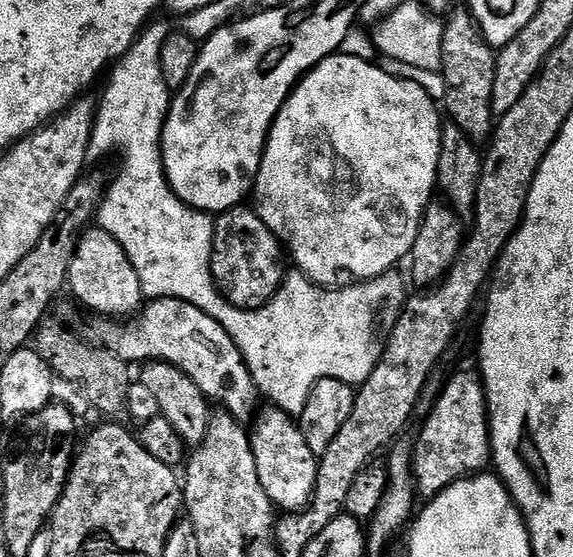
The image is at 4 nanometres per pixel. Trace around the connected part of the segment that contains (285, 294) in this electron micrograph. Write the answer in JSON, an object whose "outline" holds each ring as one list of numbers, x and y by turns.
{"outline":[[166,22,147,25,109,71,110,83,106,86,106,95,102,102,100,98,96,106,89,157,102,158,113,150,119,150,122,153,122,167,106,187,106,196,98,207,96,222,104,232,114,237,120,248,124,248,136,276,140,276,142,292,147,299,175,298,191,302,200,308,200,312,208,312,208,316,212,316,212,320,216,320,216,324,220,324,224,332,232,336,236,348,240,348,252,380,258,385,259,395,264,396,269,405,298,420,312,388,320,379,344,380,357,388,368,380,368,376,372,376,380,357,380,338,378,342,378,334,374,331,378,313,386,309,390,316,394,316,401,311,408,297,408,282,398,272,391,272,350,284,354,286,342,284,337,288,327,288,310,281,301,272,287,273,282,279,282,286,261,310,241,310,218,293,210,271,214,218,201,210,185,206,175,196,162,163,162,126,170,111,172,92,168,84,164,84,164,72,160,72,160,48,164,48,164,40,171,33,172,26]]}

